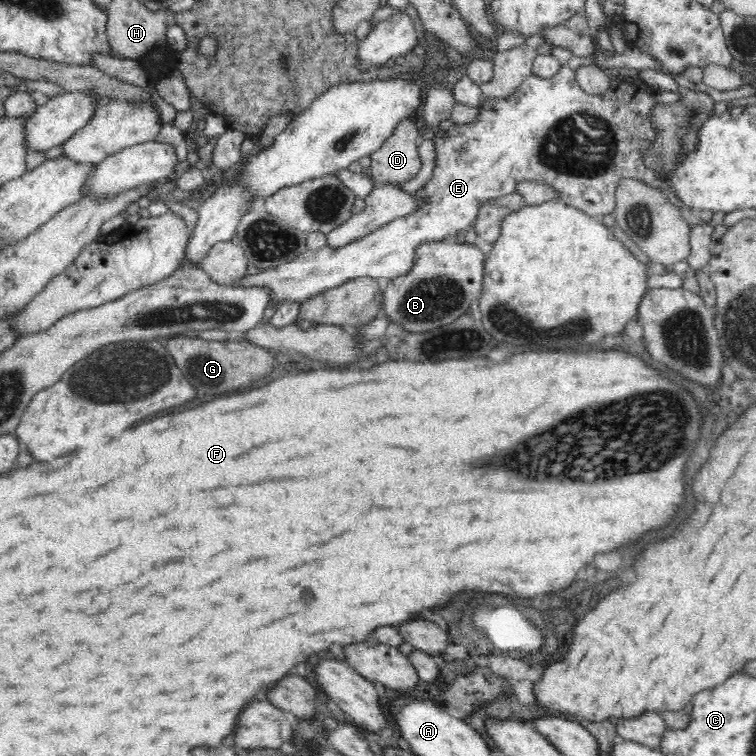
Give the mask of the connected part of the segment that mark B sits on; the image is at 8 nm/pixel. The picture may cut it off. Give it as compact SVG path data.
M451 239L420 244L416 246L414 255L414 265L411 266L410 272L394 277L384 288L384 314L394 322L400 322L407 333L428 332L438 326L452 324L470 310L470 304L478 300L482 292L483 262L486 261L486 254L475 244L456 243Z

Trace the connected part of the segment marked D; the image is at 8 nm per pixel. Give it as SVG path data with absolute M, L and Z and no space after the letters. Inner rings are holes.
M409 119L402 120L392 136L370 157L370 176L376 184L399 184L412 180L422 166L416 124Z

